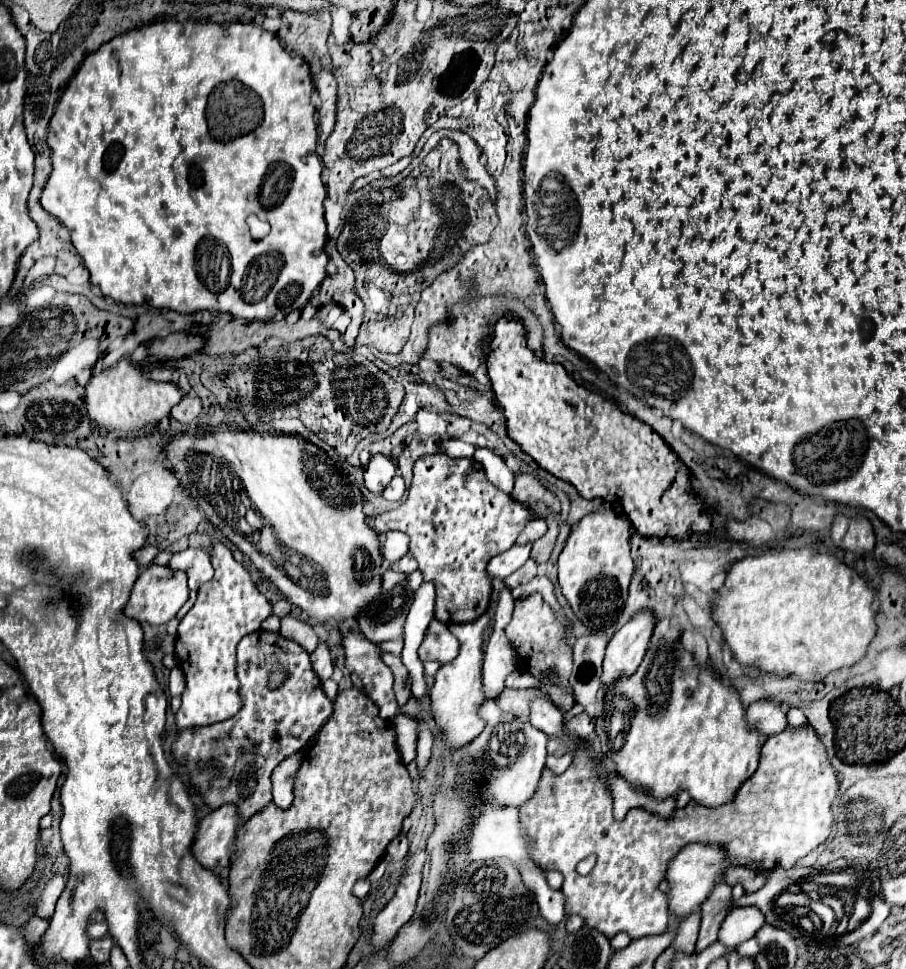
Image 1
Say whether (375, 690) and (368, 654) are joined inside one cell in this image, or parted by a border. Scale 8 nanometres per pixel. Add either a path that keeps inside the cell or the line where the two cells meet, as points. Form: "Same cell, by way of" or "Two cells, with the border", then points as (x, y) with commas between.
Same cell, by way of (385, 680)

